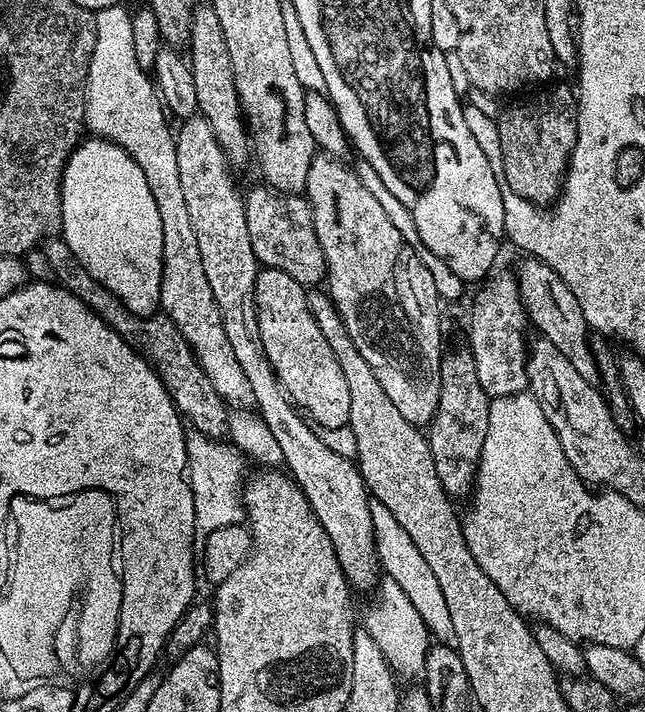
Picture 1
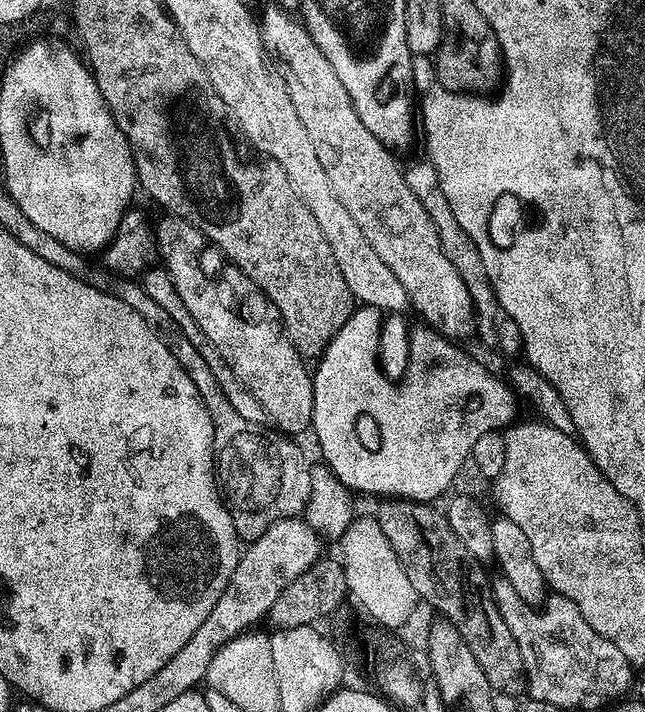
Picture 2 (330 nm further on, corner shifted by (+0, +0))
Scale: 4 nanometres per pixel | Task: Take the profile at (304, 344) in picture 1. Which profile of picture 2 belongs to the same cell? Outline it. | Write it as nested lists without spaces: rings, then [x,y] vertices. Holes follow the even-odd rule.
[[[167,219],[154,228],[158,256],[164,259],[161,260],[163,267],[168,269],[182,302],[186,302],[186,310],[190,310],[202,334],[214,342],[218,354],[226,358],[250,394],[258,398],[265,417],[273,420],[271,423],[289,437],[299,437],[299,432],[307,433],[312,426],[314,410],[312,372],[309,365],[308,368],[304,365],[307,364],[305,357],[288,341],[278,310],[267,294],[235,266],[211,280],[200,269],[199,250],[188,248],[193,233],[187,227],[176,228],[175,219]]]

